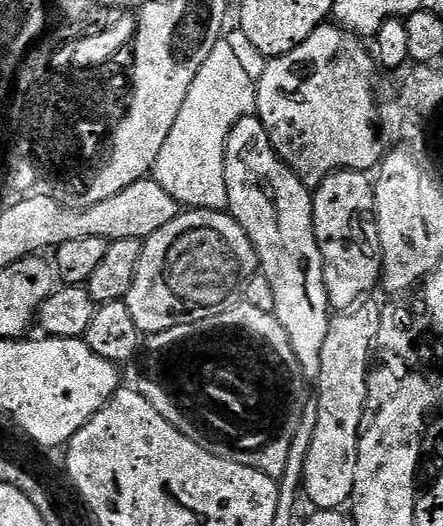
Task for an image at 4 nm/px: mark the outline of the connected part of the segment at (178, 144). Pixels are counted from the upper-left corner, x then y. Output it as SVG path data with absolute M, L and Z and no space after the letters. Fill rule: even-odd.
M229 39L216 42L210 60L200 66L196 82L176 114L172 130L168 130L168 139L156 158L152 169L152 178L180 206L187 209L213 208L222 210L227 207L228 186L226 185L226 143L232 126L245 116L255 115L258 107L256 81L248 78L244 66L232 51Z

